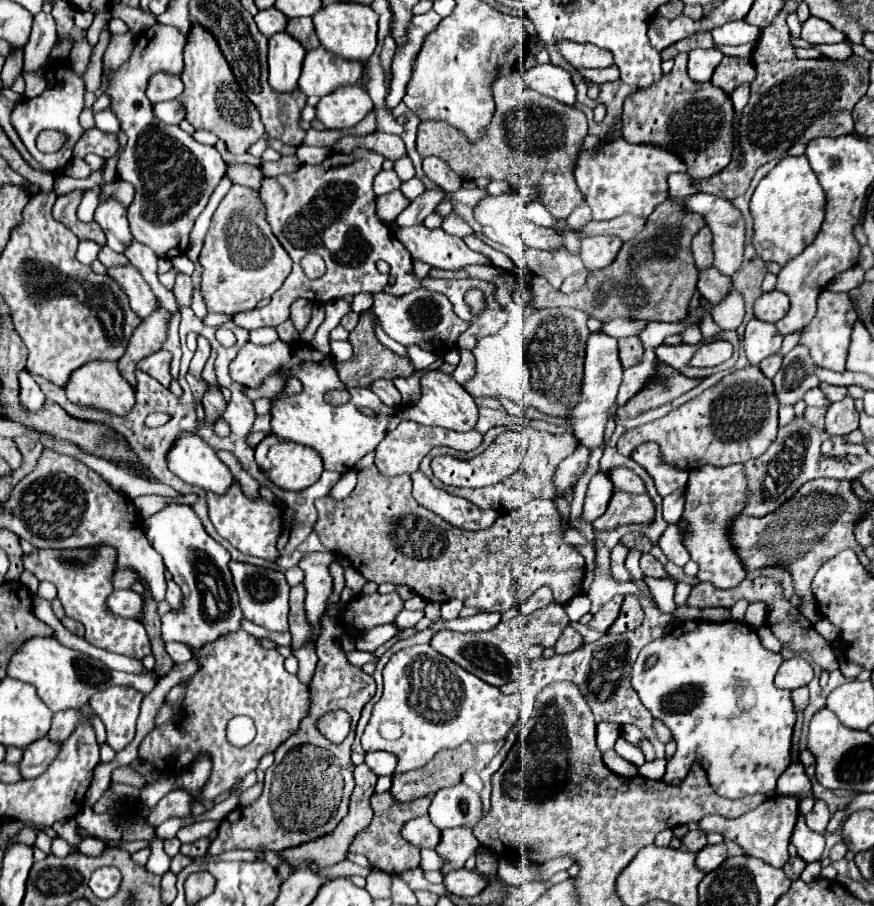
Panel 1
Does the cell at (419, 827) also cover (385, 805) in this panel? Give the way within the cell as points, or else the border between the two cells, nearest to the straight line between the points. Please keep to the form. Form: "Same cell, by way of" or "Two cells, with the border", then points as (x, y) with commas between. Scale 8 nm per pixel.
Two cells, with the border (421, 849), (415, 844), (410, 844), (401, 835), (401, 831), (410, 820), (427, 815)

